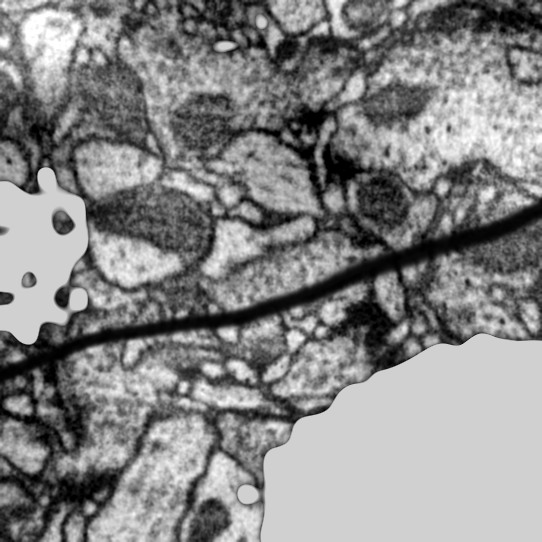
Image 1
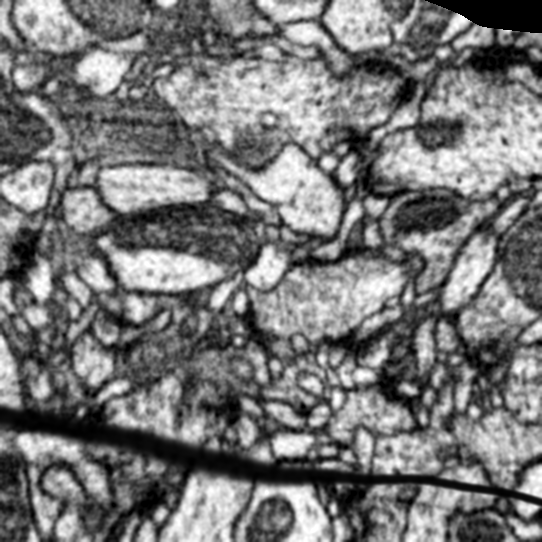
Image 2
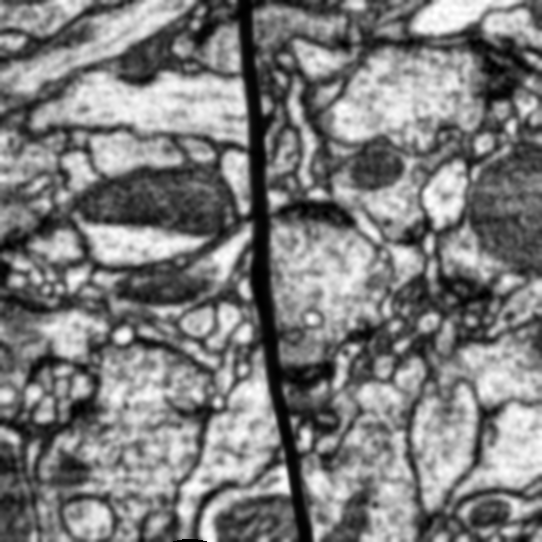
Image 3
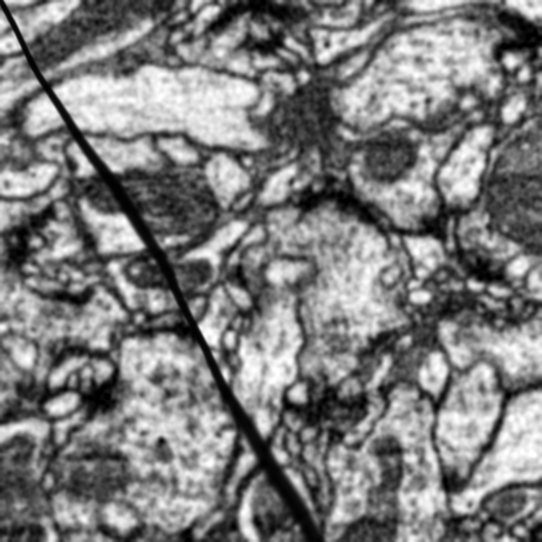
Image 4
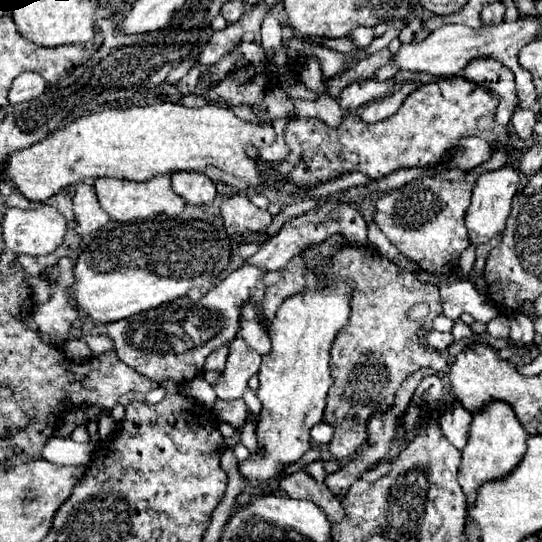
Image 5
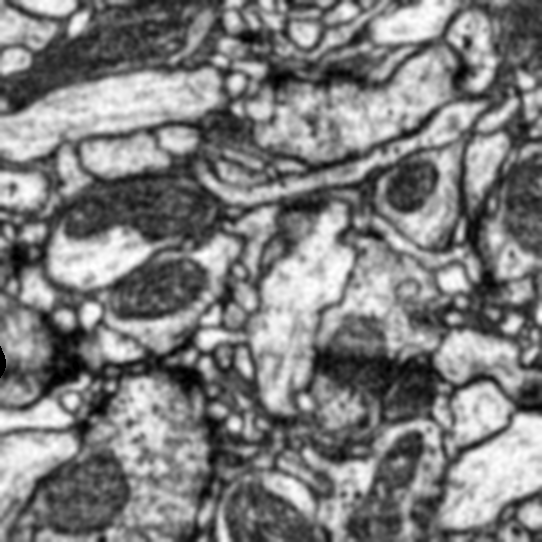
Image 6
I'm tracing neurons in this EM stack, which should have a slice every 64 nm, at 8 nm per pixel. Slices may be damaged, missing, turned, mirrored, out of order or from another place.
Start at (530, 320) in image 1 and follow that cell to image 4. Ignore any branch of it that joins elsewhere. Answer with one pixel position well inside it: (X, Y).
(541, 285)

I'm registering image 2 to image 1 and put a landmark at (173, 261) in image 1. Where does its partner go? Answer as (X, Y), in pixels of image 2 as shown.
(224, 271)

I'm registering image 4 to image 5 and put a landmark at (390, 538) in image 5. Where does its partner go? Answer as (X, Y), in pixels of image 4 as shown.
(364, 497)

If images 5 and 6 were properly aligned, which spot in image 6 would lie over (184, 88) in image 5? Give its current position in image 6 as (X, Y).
(177, 49)

